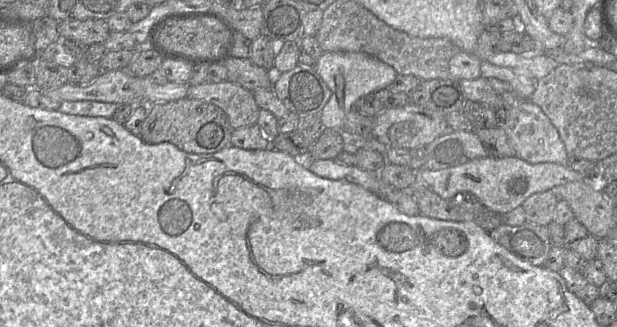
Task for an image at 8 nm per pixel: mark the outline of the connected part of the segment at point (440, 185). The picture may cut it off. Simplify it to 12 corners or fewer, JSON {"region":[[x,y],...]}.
{"region":[[517,156],[421,168],[444,199],[474,194],[505,214],[532,194],[587,180],[567,165]]}

